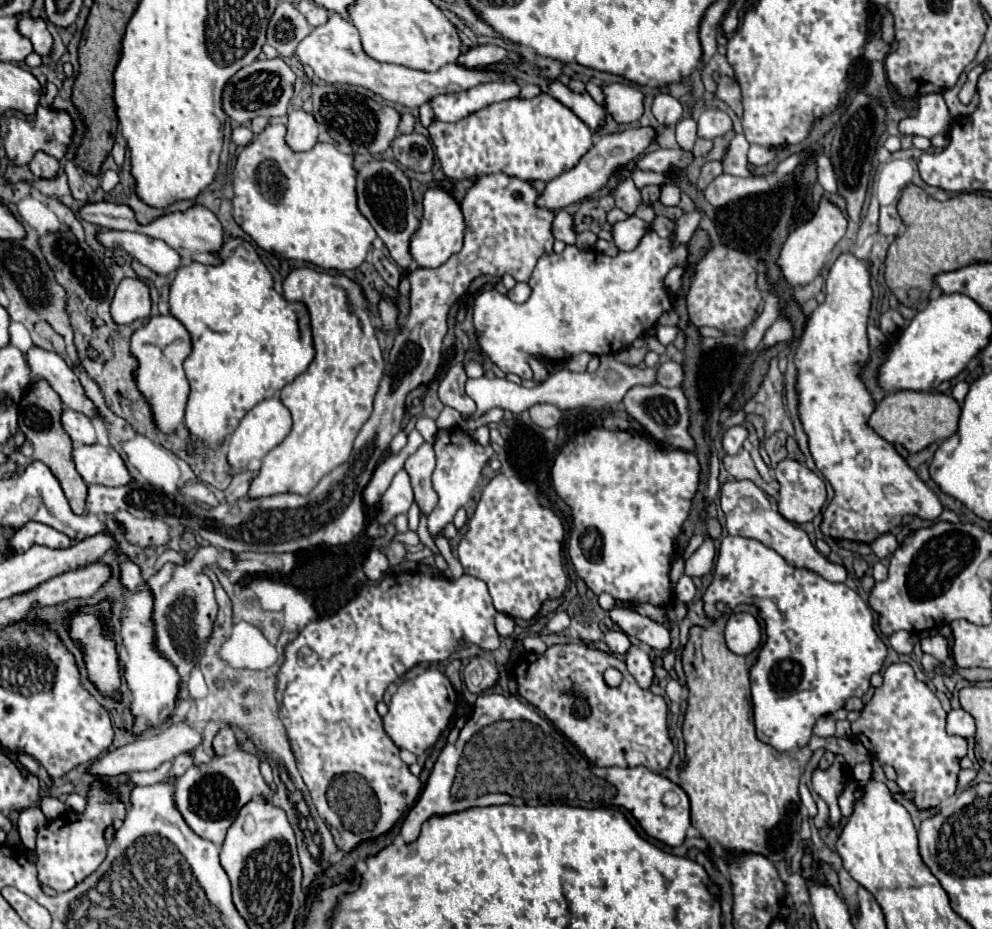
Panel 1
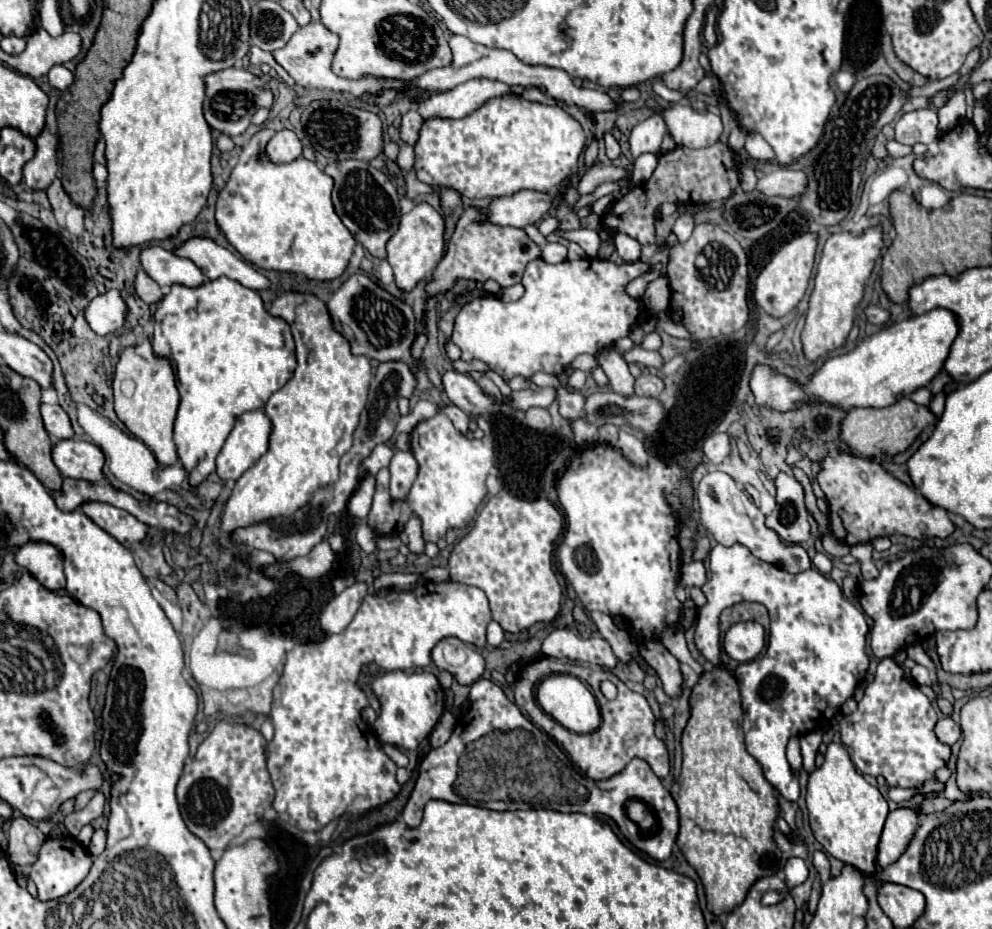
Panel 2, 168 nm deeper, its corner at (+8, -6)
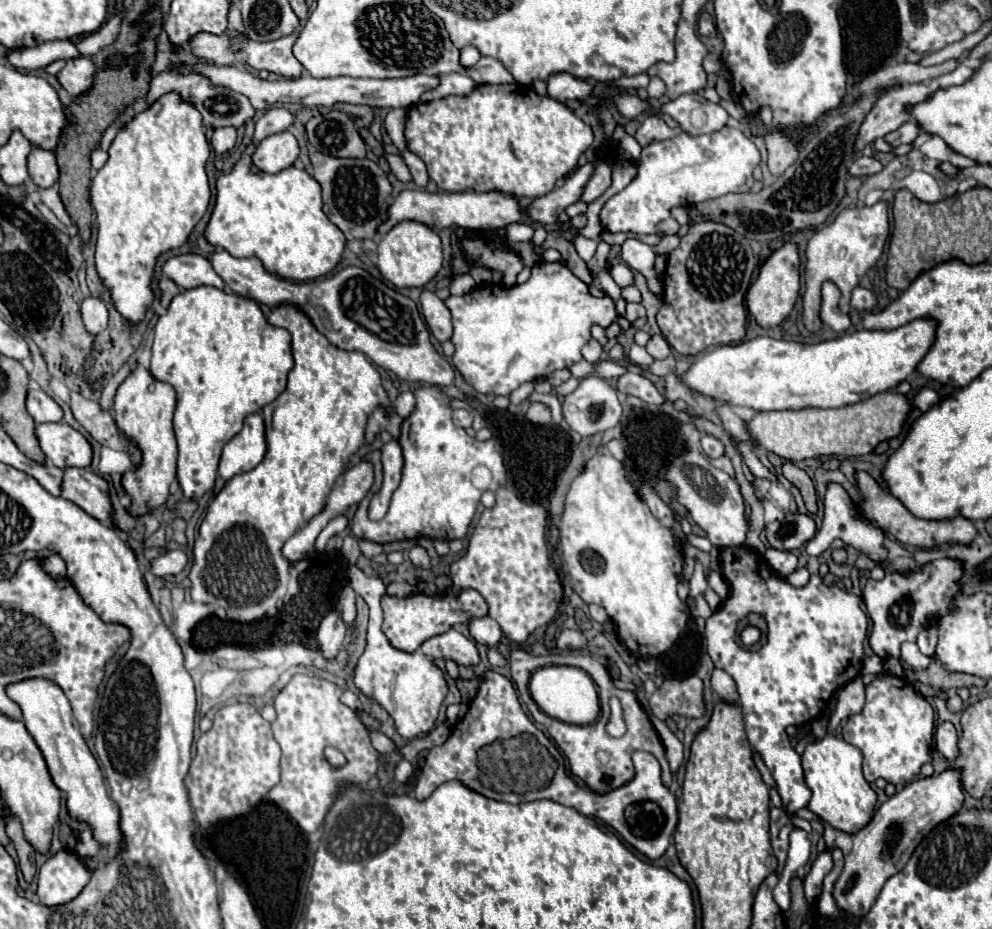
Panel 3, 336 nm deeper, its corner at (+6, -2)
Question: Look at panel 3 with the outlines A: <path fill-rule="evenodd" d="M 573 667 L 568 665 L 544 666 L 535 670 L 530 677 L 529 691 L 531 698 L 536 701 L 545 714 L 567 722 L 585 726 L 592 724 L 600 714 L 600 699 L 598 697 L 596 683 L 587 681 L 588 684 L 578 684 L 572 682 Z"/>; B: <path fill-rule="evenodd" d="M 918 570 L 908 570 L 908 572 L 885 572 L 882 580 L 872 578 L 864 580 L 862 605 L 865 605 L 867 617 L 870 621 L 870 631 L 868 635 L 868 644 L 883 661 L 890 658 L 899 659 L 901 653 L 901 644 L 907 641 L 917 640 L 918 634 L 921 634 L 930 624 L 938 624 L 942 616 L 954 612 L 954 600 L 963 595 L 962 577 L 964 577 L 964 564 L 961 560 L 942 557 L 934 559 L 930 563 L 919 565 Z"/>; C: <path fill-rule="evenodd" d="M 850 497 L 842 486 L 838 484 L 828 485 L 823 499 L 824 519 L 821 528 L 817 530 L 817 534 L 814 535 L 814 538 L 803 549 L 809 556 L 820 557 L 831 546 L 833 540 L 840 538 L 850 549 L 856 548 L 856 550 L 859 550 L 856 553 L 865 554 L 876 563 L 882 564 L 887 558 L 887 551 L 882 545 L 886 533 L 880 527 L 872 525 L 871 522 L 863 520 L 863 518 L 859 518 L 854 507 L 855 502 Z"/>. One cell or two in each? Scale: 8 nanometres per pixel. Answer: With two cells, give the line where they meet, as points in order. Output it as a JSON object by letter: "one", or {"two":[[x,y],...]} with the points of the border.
{"A":"one","B":"one","C":"one"}

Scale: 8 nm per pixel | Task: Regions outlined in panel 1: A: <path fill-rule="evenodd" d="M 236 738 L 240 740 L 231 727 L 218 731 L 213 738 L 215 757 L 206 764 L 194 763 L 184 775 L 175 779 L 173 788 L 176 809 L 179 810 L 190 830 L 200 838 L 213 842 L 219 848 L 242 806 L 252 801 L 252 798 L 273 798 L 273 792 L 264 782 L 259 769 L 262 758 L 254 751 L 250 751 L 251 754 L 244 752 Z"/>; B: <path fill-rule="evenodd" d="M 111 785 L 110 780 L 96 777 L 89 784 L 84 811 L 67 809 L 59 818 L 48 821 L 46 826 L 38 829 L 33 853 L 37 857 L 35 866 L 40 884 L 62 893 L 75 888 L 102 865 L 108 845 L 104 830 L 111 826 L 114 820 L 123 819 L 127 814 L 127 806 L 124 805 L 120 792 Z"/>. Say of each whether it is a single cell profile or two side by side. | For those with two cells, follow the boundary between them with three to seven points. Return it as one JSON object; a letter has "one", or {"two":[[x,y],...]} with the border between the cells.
{"A":"one","B":"one"}

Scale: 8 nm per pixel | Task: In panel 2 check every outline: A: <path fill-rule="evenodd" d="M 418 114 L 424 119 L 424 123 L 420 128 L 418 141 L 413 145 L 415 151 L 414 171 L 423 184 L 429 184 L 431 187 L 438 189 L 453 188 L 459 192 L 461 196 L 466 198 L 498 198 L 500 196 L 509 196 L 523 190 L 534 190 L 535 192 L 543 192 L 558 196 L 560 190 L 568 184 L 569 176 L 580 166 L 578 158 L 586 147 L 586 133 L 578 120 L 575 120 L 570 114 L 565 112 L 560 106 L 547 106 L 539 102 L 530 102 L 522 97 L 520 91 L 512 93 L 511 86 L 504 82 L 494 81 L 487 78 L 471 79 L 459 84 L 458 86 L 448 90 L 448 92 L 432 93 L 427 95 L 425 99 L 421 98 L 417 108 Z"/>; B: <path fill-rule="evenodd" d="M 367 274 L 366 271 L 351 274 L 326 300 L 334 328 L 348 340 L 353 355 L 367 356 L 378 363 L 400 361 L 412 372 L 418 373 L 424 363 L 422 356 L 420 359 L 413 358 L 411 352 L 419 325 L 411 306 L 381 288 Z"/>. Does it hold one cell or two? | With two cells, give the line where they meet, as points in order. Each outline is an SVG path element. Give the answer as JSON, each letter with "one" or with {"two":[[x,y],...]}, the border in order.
{"A":{"two":[[511,93],[491,97],[463,117],[435,116],[424,119]]},"B":"one"}

